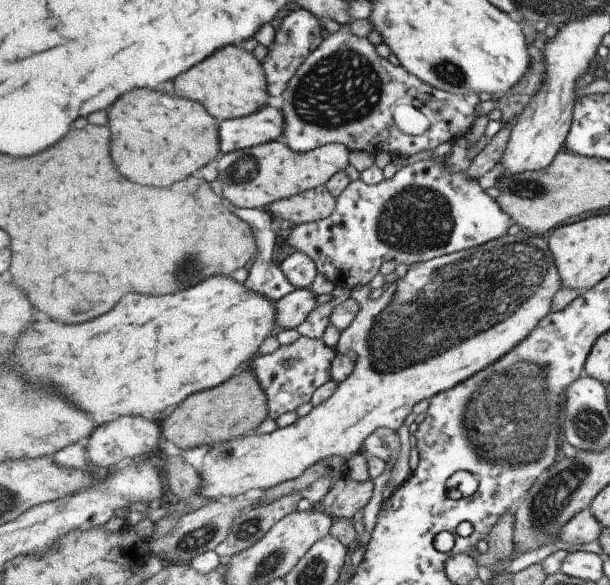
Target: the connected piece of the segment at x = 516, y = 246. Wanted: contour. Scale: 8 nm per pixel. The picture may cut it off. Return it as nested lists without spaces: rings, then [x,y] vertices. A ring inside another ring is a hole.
[[[520,230],[517,234],[506,235],[500,239],[494,239],[480,247],[464,250],[461,252],[451,253],[427,262],[416,263],[407,270],[407,273],[402,278],[398,279],[393,287],[386,288],[380,299],[372,297],[372,289],[370,285],[360,285],[354,287],[350,291],[350,298],[356,299],[362,305],[362,313],[358,313],[358,317],[350,324],[350,329],[346,329],[341,333],[341,338],[337,351],[346,355],[348,351],[355,351],[357,359],[355,360],[356,367],[354,373],[346,379],[338,383],[335,392],[320,405],[311,409],[311,412],[304,417],[298,418],[293,424],[278,428],[271,434],[252,433],[250,435],[242,436],[236,440],[230,440],[223,444],[214,445],[210,448],[203,457],[200,479],[202,479],[202,489],[200,489],[200,497],[212,499],[213,502],[224,501],[224,499],[232,499],[238,496],[246,496],[248,493],[260,493],[266,489],[272,489],[280,483],[287,481],[294,481],[298,477],[302,477],[312,465],[326,459],[327,457],[348,457],[350,458],[356,453],[363,452],[364,441],[374,433],[378,428],[388,428],[398,431],[404,423],[404,419],[414,411],[414,405],[424,401],[424,399],[431,400],[432,397],[442,393],[443,391],[450,391],[456,385],[470,380],[470,377],[478,375],[482,369],[494,365],[496,361],[500,361],[504,355],[508,355],[512,349],[516,349],[538,325],[540,321],[544,321],[548,315],[552,313],[552,301],[562,289],[562,277],[558,265],[556,265],[556,257],[549,247],[548,236],[535,235],[528,230]]]

